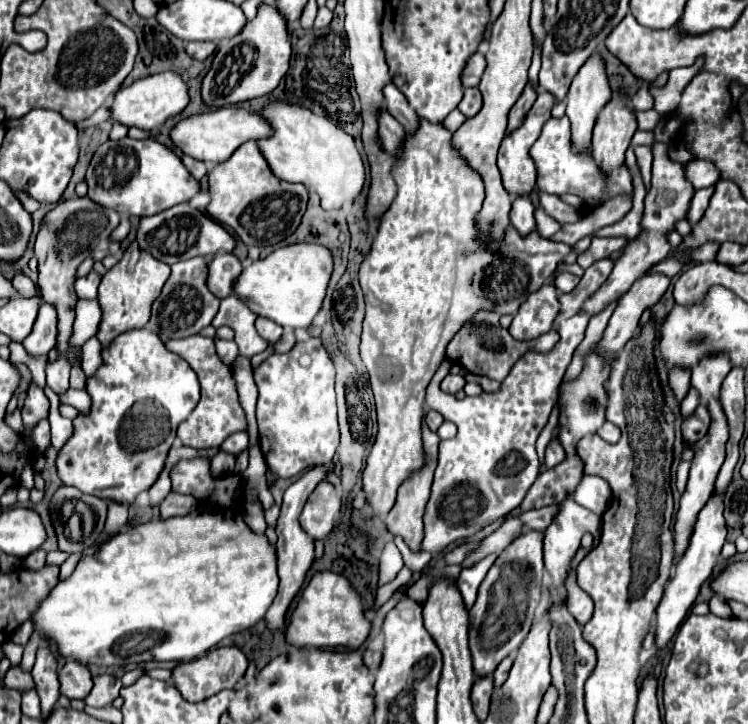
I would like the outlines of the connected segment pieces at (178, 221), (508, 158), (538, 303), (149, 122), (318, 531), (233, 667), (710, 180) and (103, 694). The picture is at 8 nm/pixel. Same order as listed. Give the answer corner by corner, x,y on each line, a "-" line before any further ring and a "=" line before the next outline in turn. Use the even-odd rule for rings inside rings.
188,203
174,205
152,217
142,217
140,227
136,231
136,241
142,251
148,251
152,257
160,259
166,265
174,265
178,261
186,261
196,255
212,259
220,249
224,251
234,249
232,235
220,223
210,219
206,213
200,213
198,209
190,207
=
540,91
540,93
538,93
538,99
536,99
536,103
532,105
532,109
528,111
524,123
522,123
516,131
508,133
508,135
502,139
502,145
500,145
500,151
498,151
498,169
500,169
500,173
502,173
504,187
506,187
506,189
510,191
510,195
514,195
514,197
530,193
530,191
534,189
534,185
536,185
536,167
534,167
534,161
530,159
530,153
528,153
528,151
530,151
530,147
534,145
534,141
538,139
542,125
550,119
550,111
552,111
554,103
556,103
556,101
554,101
554,95
550,95
548,91
=
542,285
520,305
508,331
518,341
536,339
552,329
558,311
560,311
560,301
556,295
556,287
=
164,71
156,73
144,79
134,81
130,87
124,87
114,93
114,103
112,103
112,121
118,121
126,127
140,127
144,131
160,129
162,123
168,117
178,115
186,105
188,105
188,87
182,81
182,77
174,71
=
322,481
308,497
308,503
300,515
300,525
314,539
324,539
334,529
334,521
340,509
342,509
340,493
332,483
=
216,647
210,653
206,653
204,657
198,657
194,661
186,661
186,663
178,663
172,669
172,683
186,701
198,703
198,701
204,701
204,699
220,693
226,687
232,687
244,675
246,667
248,667
248,659
238,647
=
692,159
692,161
684,163
684,173
686,173
686,179
692,185
692,189
704,189
708,185
712,187
720,179
716,165
706,159
=
96,675
94,677
94,687
84,701
90,707
112,705
114,699
120,695
120,687
122,687
120,679
116,679
112,675

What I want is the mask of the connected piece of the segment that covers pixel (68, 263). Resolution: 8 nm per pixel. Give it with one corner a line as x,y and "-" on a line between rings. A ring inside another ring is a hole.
74,197
58,203
54,209
50,209
42,223
40,231
34,241
34,255
38,259
38,289
42,301
50,303
58,313
58,337
56,337
56,349
58,355
66,355
72,367
82,365
82,347
72,347
70,337
74,331
74,319
76,319
76,271
78,265
90,257
90,253
96,249
98,243
106,241
110,233
118,227
120,215
116,211
110,211
88,197

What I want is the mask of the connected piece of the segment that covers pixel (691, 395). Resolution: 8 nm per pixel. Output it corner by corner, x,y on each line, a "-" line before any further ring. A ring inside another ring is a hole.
690,387
686,399
684,399
682,405
680,405
680,413
682,413
682,417
688,415
688,413
692,413
696,407
698,407
698,391
694,391
694,387

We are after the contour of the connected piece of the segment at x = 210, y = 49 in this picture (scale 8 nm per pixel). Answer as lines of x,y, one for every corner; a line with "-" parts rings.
186,43
186,53
198,61
206,61
214,53
214,49
214,43

